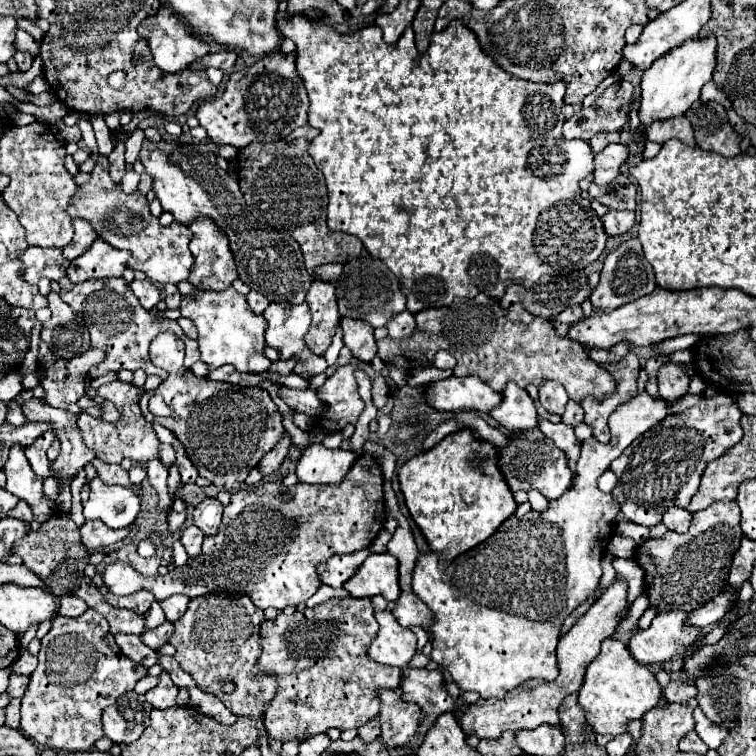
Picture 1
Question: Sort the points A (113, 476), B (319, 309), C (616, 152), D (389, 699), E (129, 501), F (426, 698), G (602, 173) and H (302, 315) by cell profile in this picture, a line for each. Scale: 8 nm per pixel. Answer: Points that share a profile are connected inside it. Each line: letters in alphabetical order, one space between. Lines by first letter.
A
B
C G
D
E
F
H

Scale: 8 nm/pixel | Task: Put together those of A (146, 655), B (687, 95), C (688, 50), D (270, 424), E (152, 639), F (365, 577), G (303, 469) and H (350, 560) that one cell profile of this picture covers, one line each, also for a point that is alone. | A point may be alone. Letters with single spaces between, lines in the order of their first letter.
A
B C
D
E
F
G
H

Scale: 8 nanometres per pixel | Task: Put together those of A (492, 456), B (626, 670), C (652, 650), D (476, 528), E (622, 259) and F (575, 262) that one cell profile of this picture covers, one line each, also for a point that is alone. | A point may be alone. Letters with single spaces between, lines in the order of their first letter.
A D
B
C
E
F

